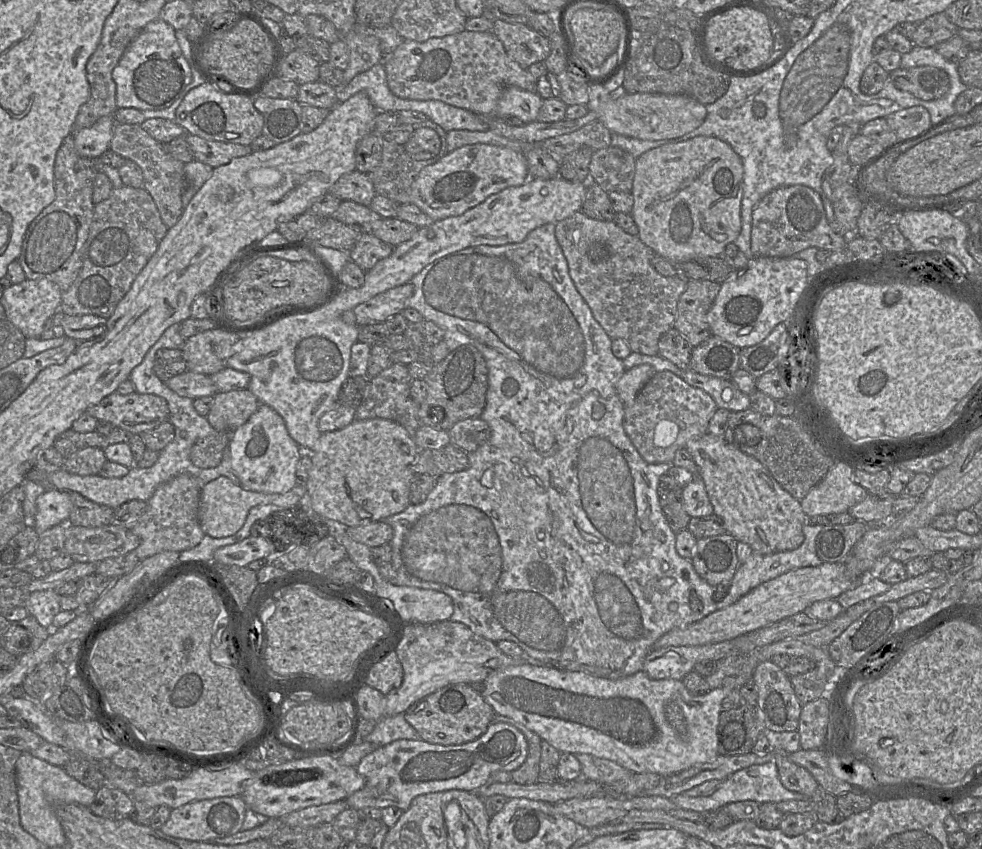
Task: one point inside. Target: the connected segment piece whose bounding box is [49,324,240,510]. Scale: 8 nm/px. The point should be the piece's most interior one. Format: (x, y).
(140, 483)

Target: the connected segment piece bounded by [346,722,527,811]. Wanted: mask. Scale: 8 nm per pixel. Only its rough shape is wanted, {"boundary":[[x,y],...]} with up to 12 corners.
{"boundary":[[515,727],[441,745],[399,739],[356,766],[347,807],[405,811],[422,794],[477,792],[527,758]]}

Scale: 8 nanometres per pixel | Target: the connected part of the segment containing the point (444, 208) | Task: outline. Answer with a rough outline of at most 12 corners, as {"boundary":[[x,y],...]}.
{"boundary":[[472,144],[425,166],[410,203],[458,216],[530,179],[525,155]]}

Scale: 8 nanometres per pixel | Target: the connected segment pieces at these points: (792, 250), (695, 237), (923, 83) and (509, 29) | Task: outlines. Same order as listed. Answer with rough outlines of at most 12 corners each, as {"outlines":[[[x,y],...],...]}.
{"outlines":[[[782,186],[752,212],[754,257],[846,248],[820,195]],[[696,136],[636,159],[639,239],[673,264],[741,230],[743,165]],[[933,66],[898,68],[897,89],[922,100],[950,88],[948,74]],[[496,19],[492,32],[524,69],[550,54],[527,24]]]}

